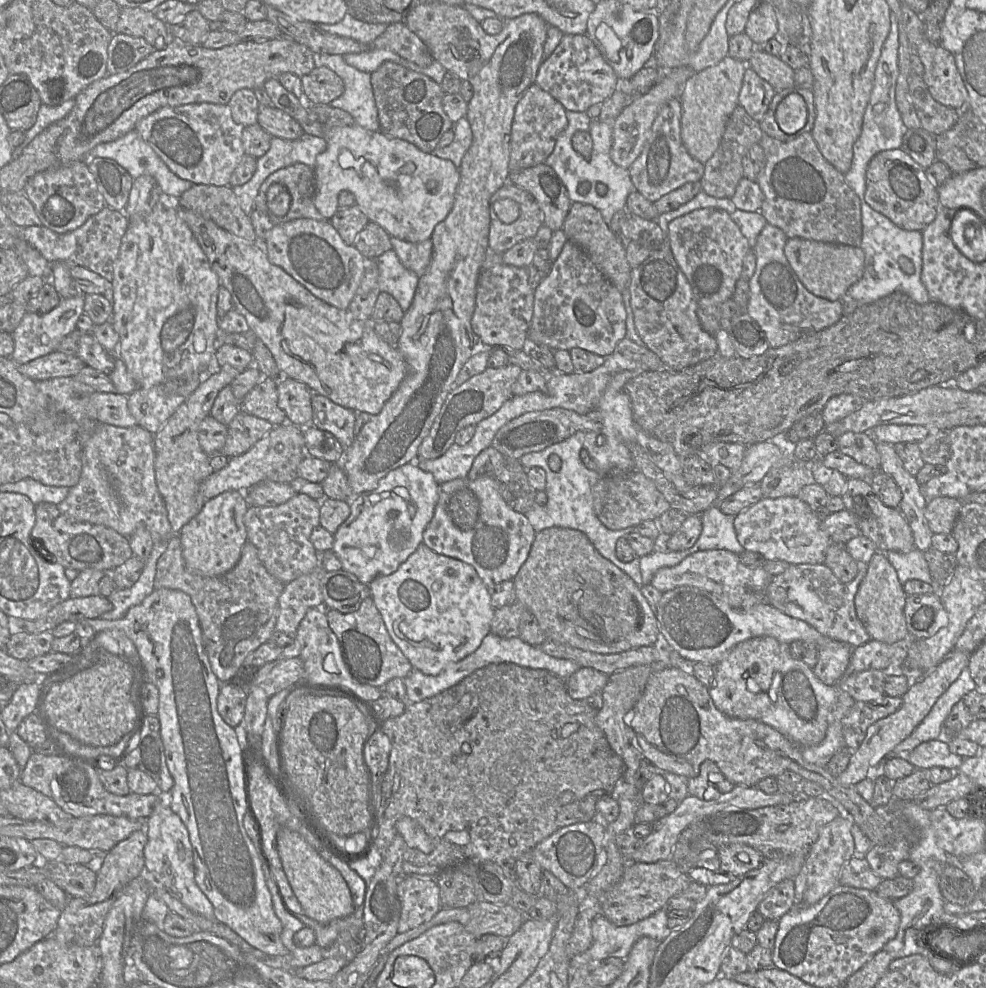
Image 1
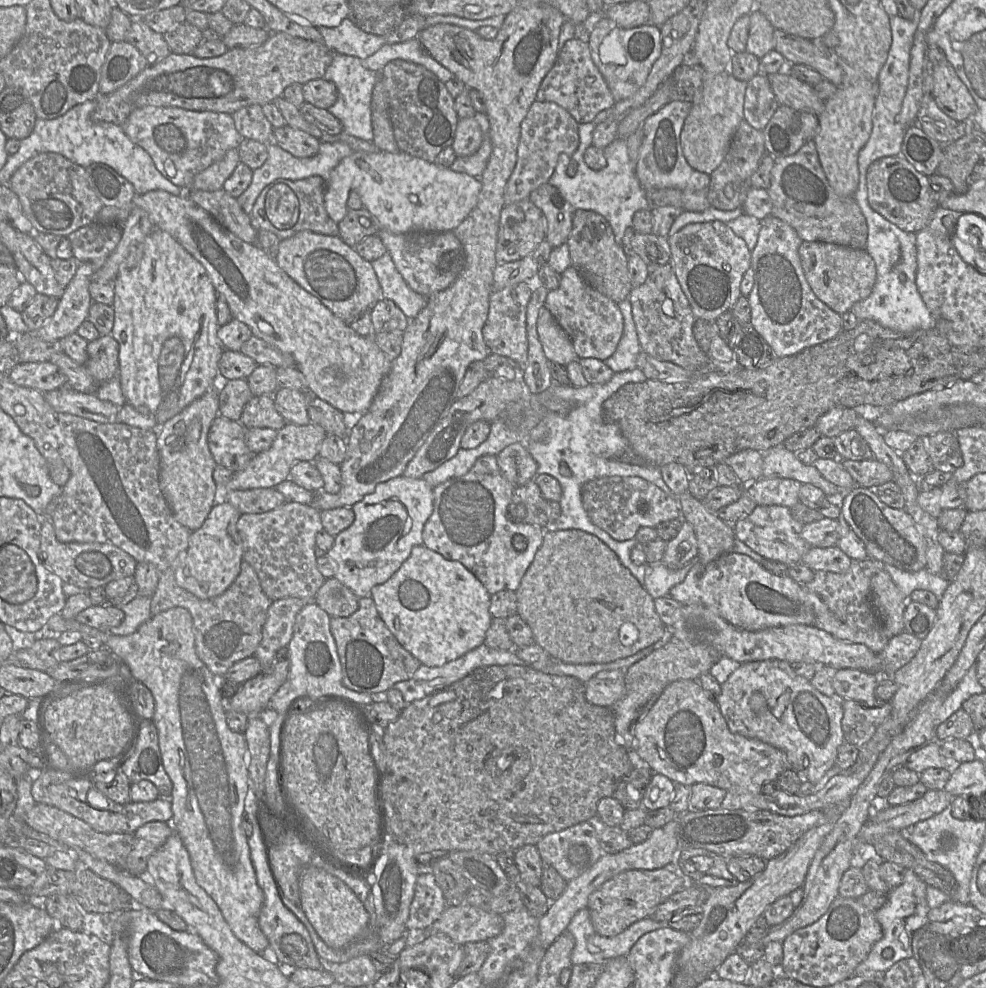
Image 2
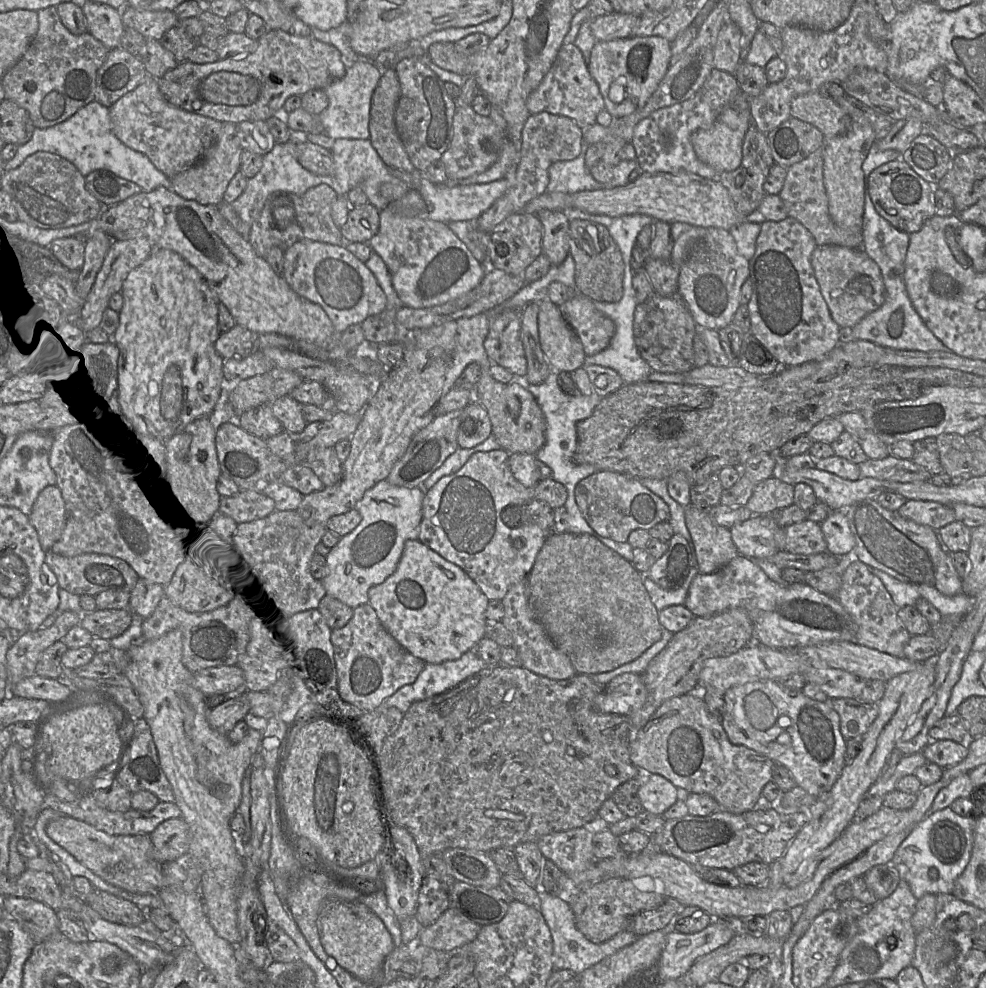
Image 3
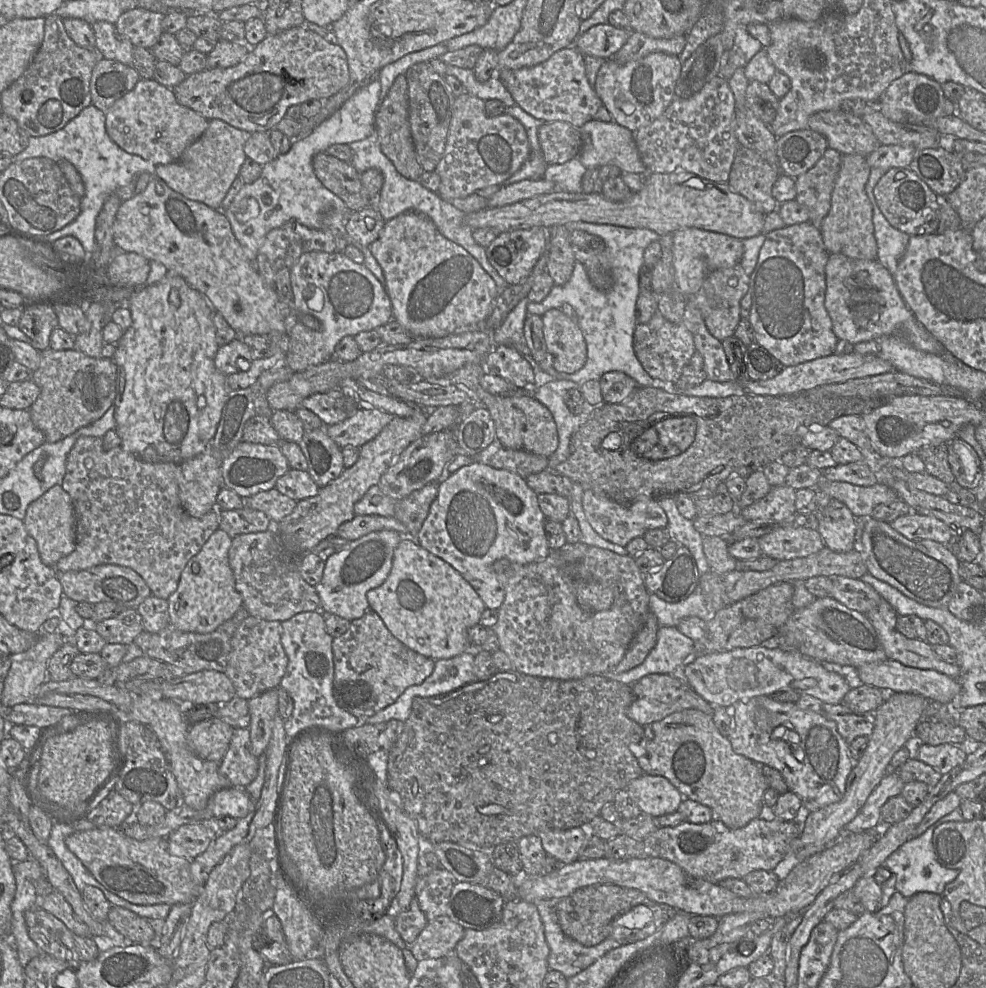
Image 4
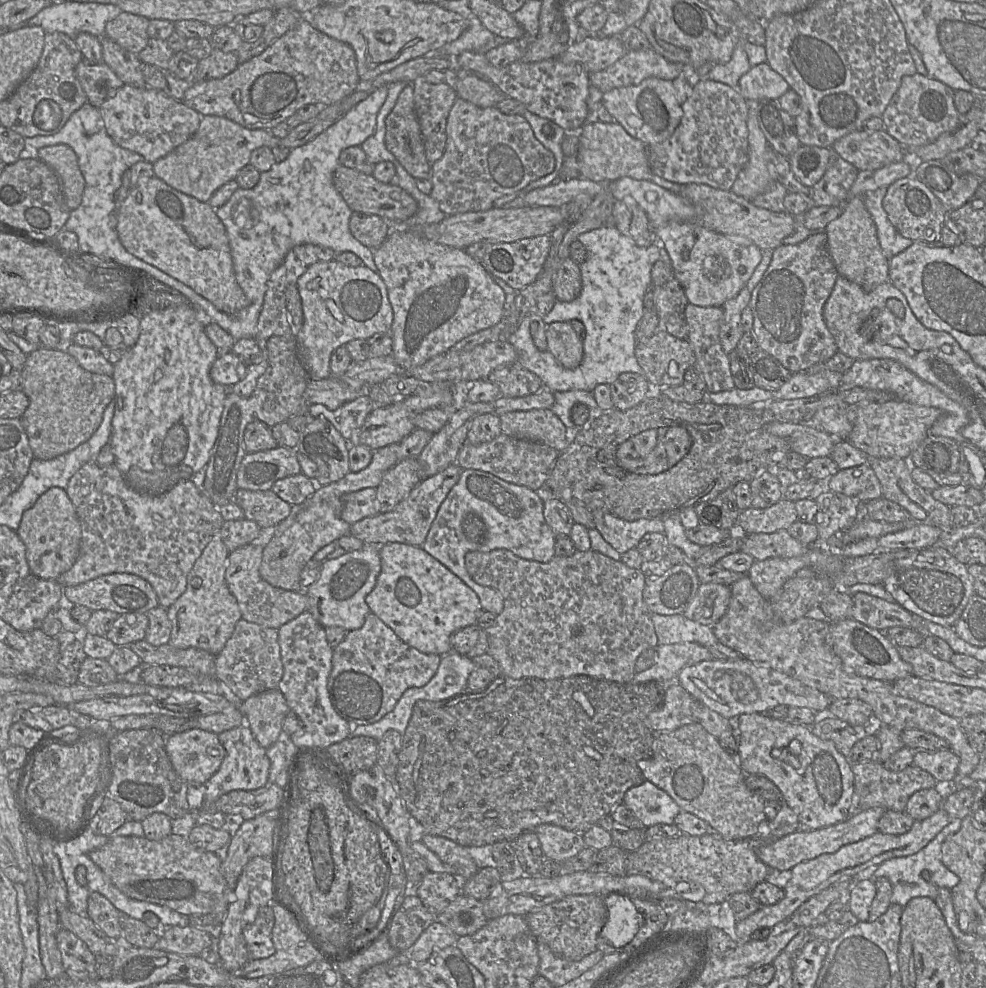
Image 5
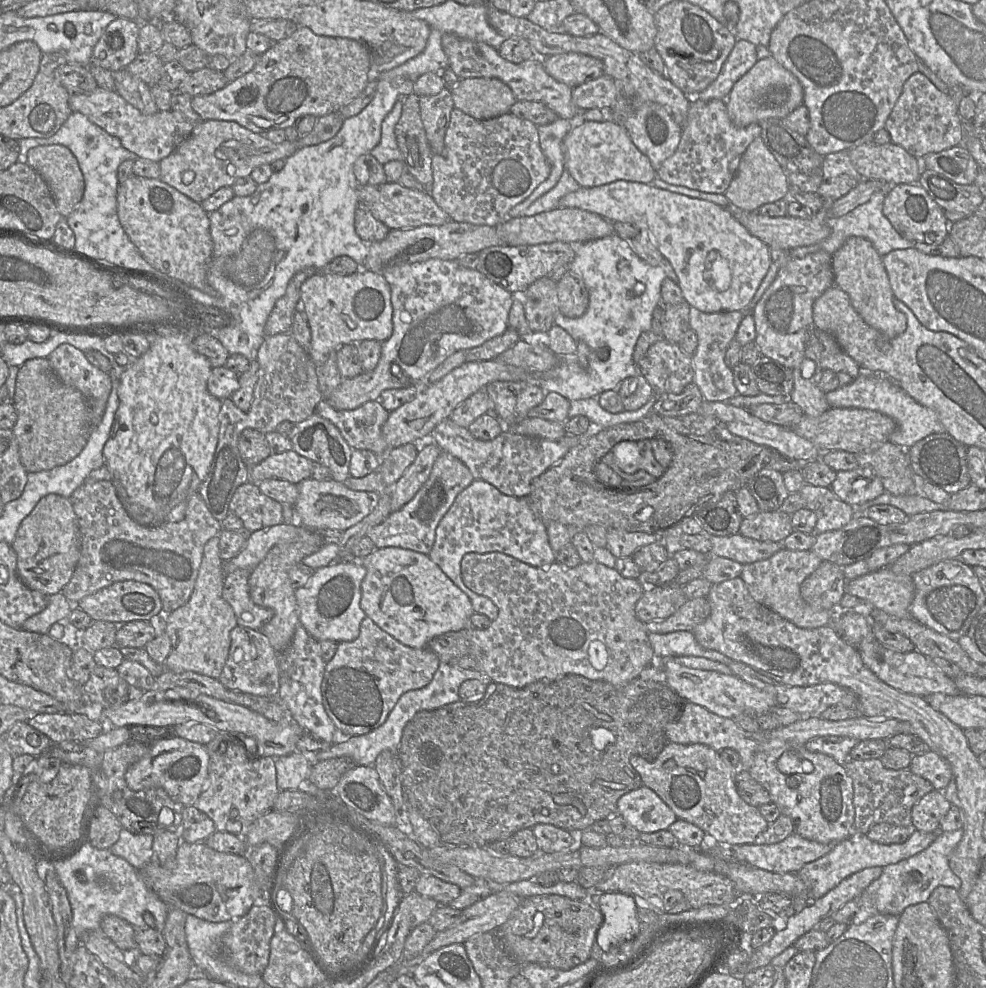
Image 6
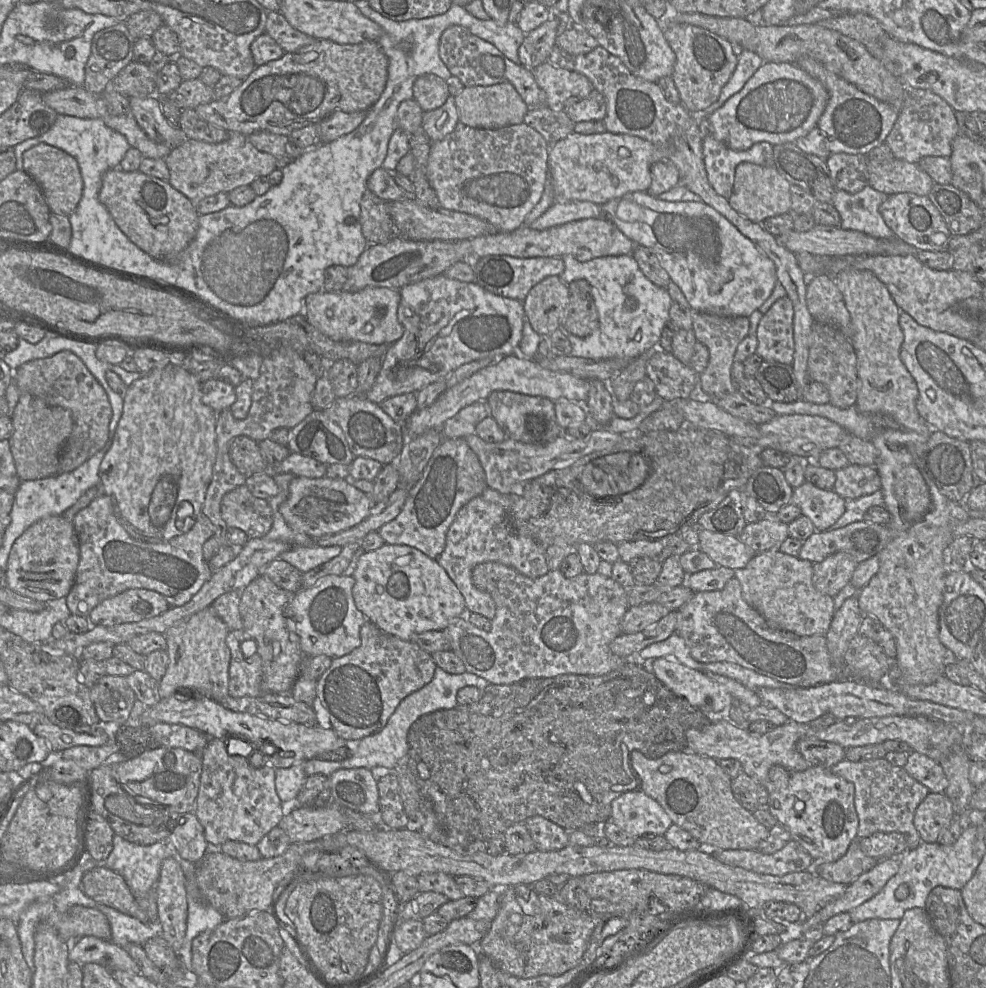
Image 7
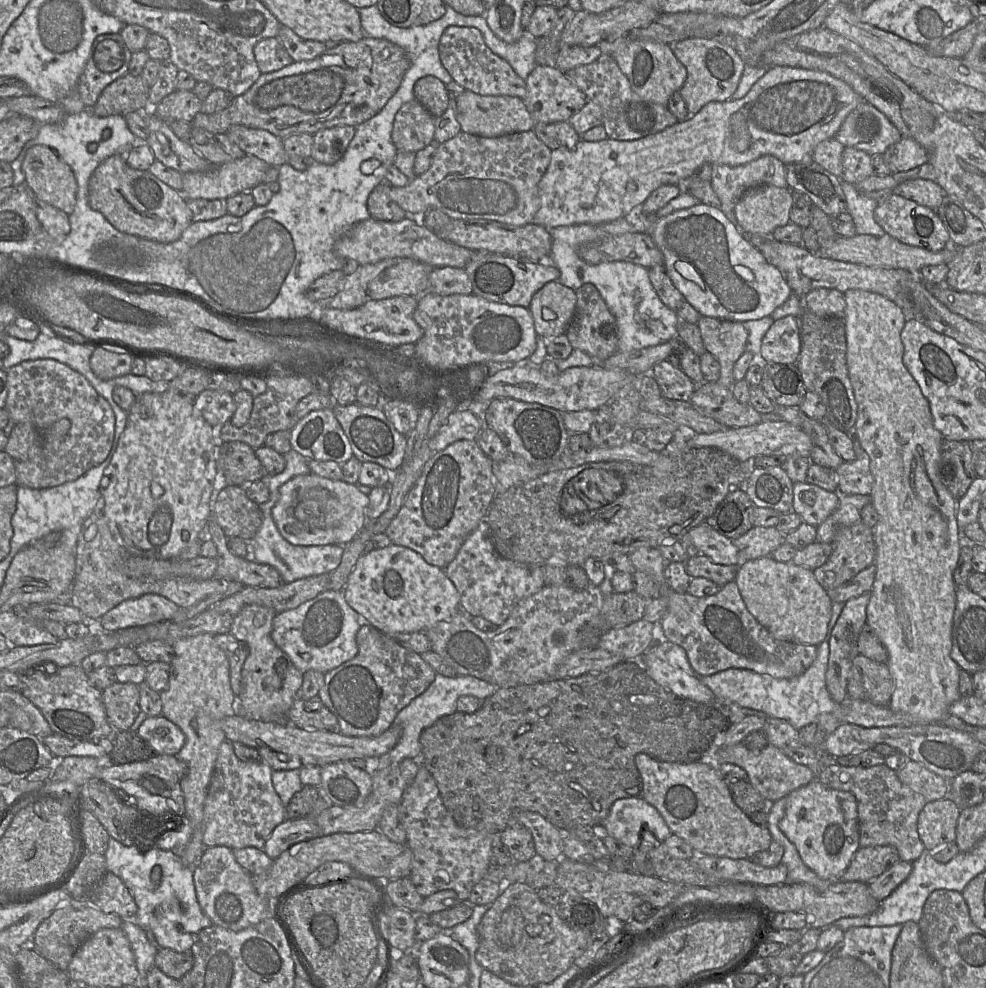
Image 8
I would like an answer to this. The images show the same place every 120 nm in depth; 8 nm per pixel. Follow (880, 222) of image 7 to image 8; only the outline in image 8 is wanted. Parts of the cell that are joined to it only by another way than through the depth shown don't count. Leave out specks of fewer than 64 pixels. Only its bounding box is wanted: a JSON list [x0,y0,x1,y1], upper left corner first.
[841,182,884,235]

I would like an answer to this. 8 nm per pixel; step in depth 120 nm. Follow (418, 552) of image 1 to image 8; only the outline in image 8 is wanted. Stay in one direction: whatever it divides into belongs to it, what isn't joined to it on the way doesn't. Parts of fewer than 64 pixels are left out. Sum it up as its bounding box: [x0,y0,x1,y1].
[344,544,460,634]

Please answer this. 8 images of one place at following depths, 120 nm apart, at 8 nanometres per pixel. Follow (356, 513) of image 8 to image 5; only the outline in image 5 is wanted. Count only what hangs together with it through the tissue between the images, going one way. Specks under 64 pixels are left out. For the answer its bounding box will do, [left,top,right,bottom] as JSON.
[341,488,378,525]

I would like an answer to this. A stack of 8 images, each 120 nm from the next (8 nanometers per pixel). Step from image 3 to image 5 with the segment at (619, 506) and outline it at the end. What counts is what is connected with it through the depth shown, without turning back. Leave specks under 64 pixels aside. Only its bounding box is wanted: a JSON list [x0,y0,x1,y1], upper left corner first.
[593,510,664,554]

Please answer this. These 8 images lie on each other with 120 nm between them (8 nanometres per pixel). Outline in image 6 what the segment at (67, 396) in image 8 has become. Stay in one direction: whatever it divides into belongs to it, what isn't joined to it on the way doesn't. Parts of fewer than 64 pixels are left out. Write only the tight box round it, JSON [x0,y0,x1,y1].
[47,344,111,427]

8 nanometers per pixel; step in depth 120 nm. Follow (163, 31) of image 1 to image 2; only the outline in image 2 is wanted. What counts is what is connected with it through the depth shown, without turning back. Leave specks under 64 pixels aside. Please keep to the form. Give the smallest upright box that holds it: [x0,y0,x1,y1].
[127,18,172,66]

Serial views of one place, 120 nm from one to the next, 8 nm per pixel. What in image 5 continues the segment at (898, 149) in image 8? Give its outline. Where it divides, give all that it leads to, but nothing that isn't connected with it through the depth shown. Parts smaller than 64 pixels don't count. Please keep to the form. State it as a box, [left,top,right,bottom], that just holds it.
[881,72,960,148]

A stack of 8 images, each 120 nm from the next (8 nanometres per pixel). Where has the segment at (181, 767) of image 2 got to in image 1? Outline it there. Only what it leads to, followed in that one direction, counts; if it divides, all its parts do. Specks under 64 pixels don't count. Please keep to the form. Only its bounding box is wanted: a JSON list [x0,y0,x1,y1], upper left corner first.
[82,588,289,956]

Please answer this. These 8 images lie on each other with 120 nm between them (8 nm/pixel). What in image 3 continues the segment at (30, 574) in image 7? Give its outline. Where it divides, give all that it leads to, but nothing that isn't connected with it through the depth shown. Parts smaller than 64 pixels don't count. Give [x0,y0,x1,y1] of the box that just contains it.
[29,485,66,550]

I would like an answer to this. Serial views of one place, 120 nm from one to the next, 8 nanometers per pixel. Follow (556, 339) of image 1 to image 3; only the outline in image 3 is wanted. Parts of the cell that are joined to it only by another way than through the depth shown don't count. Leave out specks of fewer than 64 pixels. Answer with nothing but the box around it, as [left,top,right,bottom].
[558,292,615,356]

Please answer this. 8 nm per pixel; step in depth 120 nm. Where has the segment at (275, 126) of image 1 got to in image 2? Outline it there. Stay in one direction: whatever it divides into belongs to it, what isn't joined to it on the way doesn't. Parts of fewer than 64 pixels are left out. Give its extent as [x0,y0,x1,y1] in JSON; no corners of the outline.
[273,127,321,158]

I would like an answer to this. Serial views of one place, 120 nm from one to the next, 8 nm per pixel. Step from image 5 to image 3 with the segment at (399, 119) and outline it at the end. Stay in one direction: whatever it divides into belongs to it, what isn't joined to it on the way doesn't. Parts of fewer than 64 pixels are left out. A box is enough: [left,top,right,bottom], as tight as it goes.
[369,67,418,172]

